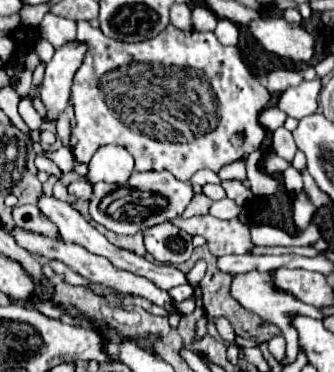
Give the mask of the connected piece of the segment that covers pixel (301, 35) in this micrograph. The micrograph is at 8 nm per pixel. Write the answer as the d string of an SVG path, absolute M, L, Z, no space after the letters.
M284 17L250 21L248 29L266 51L280 57L310 61L314 55L314 37L302 25L290 25Z

